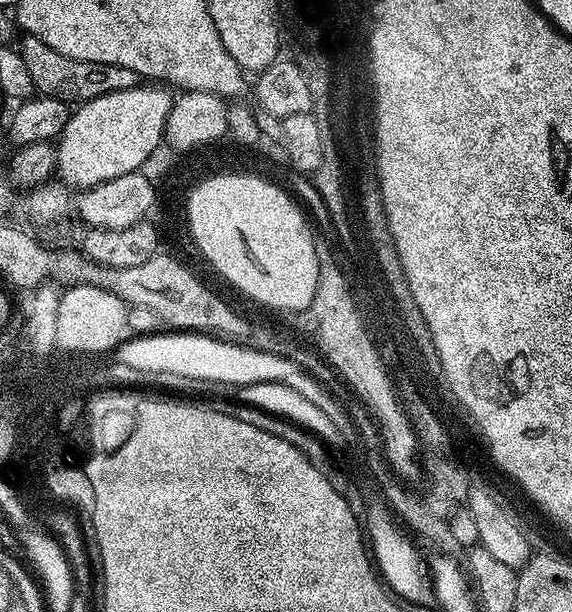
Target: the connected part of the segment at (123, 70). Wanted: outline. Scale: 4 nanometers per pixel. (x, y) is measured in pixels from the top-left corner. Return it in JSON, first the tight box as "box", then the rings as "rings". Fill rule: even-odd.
{"box":[18,36,141,103],"rings":[[[25,36],[23,40],[19,42],[18,48],[22,59],[26,59],[26,67],[30,70],[30,79],[34,79],[37,94],[69,103],[83,103],[90,99],[98,99],[102,95],[110,95],[114,91],[126,91],[141,84],[141,77],[130,71],[130,67],[114,67],[110,63],[86,63],[78,59],[66,59],[66,55],[58,55],[54,47],[46,47],[42,39]]]}

